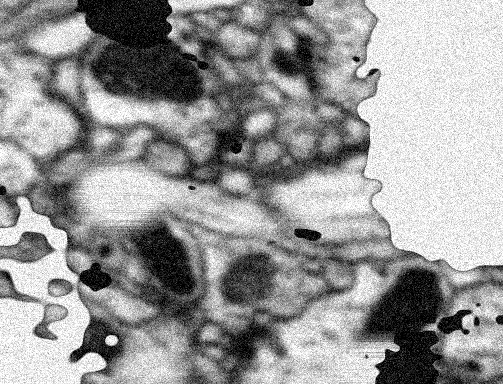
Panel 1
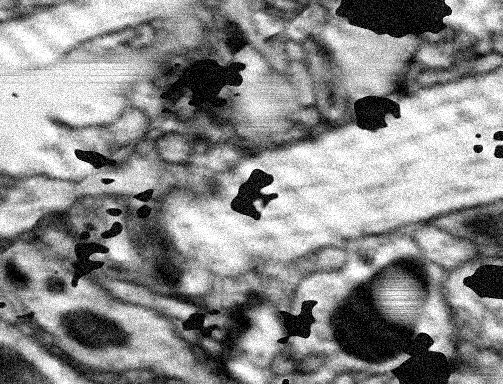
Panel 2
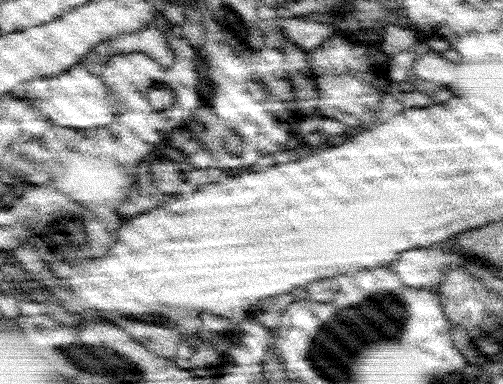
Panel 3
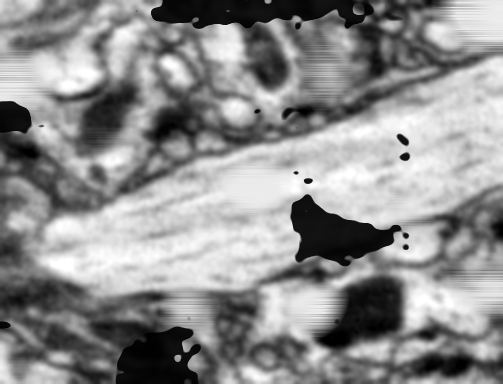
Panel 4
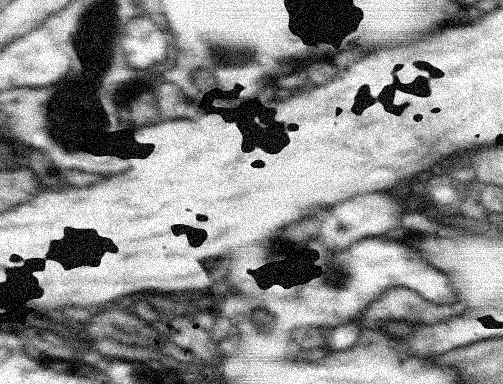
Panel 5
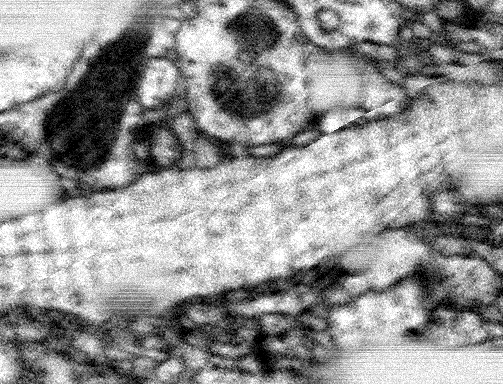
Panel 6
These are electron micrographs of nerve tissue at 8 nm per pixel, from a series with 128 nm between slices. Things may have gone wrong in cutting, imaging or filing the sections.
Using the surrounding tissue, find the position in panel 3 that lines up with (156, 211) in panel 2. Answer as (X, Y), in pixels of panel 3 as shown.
(140, 237)

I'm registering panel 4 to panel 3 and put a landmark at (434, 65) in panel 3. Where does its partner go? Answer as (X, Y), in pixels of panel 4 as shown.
(438, 32)

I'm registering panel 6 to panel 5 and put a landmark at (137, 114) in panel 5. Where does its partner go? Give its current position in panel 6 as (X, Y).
(155, 156)

